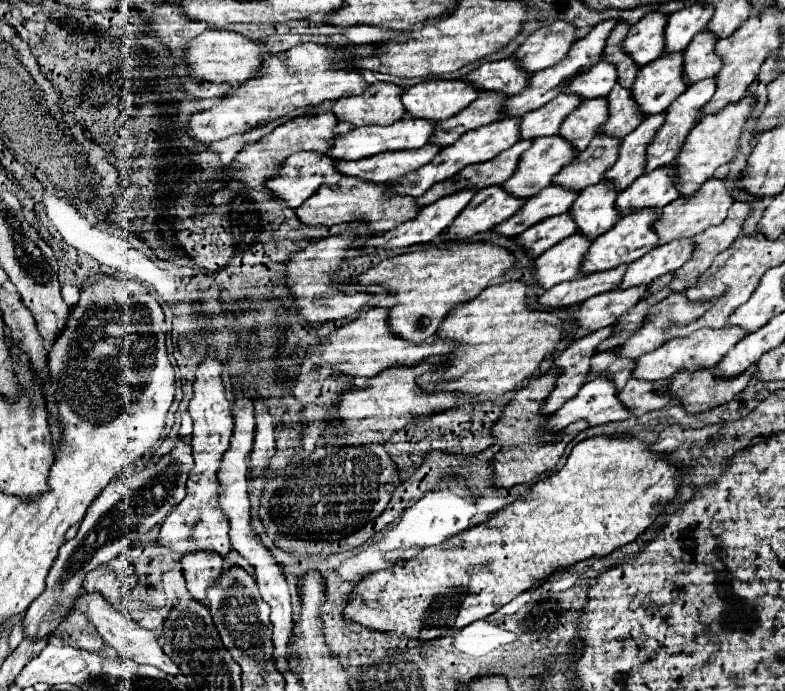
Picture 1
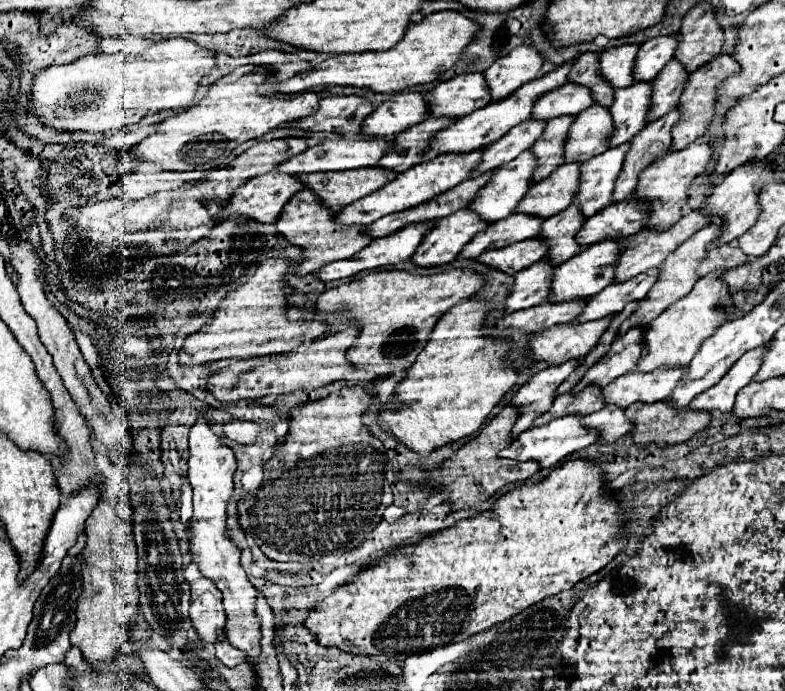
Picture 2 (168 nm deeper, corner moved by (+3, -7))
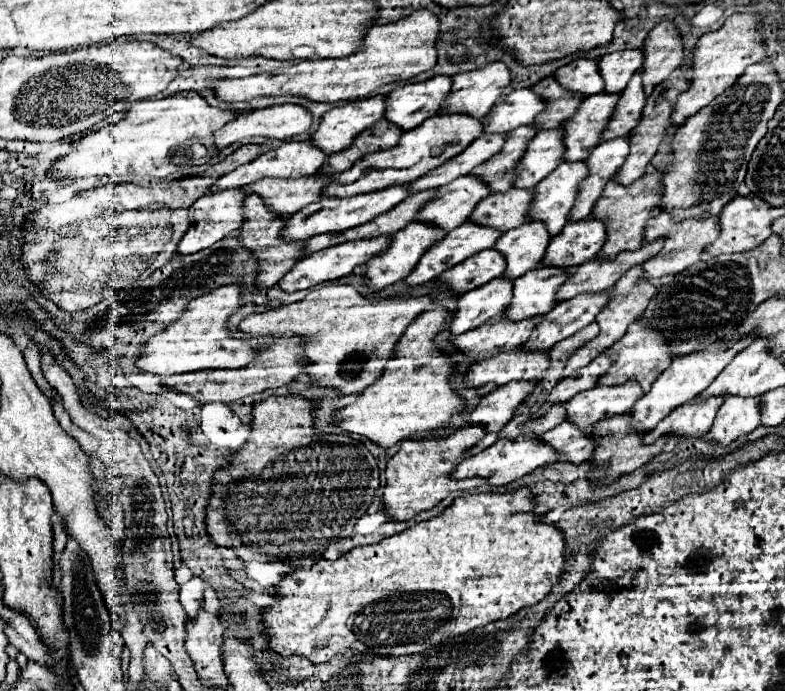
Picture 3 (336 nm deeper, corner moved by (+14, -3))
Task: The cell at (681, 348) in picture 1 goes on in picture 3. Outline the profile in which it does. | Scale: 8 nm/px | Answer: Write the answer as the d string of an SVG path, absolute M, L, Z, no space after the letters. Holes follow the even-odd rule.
M633 379L623 385L597 385L567 401L567 419L581 429L589 429L599 419L627 413L643 395L641 385Z

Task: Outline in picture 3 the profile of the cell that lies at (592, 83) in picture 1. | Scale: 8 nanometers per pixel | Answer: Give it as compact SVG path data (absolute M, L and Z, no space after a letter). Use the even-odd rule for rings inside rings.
M531 87L515 89L501 103L495 103L485 117L485 133L509 133L525 123L533 123L539 113L547 109L547 101Z

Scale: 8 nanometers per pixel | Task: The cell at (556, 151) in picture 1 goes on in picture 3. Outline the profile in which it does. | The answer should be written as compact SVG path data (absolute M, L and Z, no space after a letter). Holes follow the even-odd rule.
M463 175L453 183L441 187L437 191L437 199L431 199L417 215L415 221L435 223L445 231L453 231L461 223L465 223L473 209L489 197L493 191L491 187L477 175Z

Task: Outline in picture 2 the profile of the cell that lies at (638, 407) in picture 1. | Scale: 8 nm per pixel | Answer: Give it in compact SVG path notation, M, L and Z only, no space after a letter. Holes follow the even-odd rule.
M606 405L602 411L586 415L584 427L592 427L592 431L596 431L604 443L614 443L632 431L632 423L624 417L624 409L614 405Z

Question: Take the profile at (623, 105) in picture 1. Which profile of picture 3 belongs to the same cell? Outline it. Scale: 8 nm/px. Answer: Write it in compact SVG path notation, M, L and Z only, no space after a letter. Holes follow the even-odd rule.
M545 129L533 143L529 143L529 155L521 163L521 175L517 175L515 187L535 187L545 175L549 175L565 157L565 129Z

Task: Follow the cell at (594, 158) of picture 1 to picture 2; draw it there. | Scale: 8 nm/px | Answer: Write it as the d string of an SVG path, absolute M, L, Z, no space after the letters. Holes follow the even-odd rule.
M568 163L558 167L548 179L542 179L532 185L532 191L524 195L520 207L514 213L524 213L540 219L548 219L574 201L576 187L580 183L580 163Z

